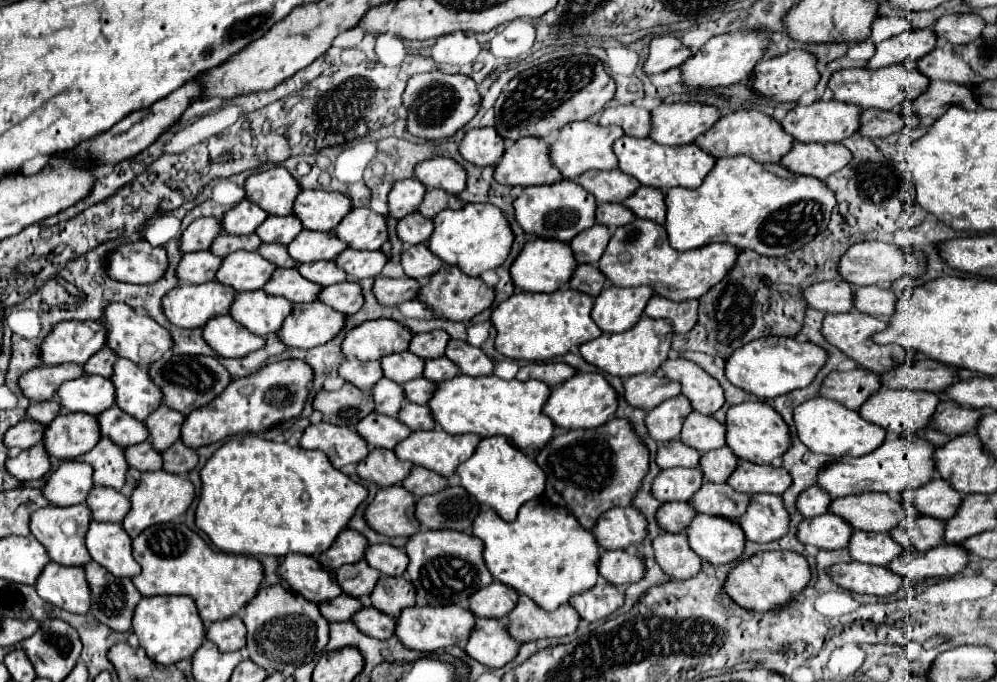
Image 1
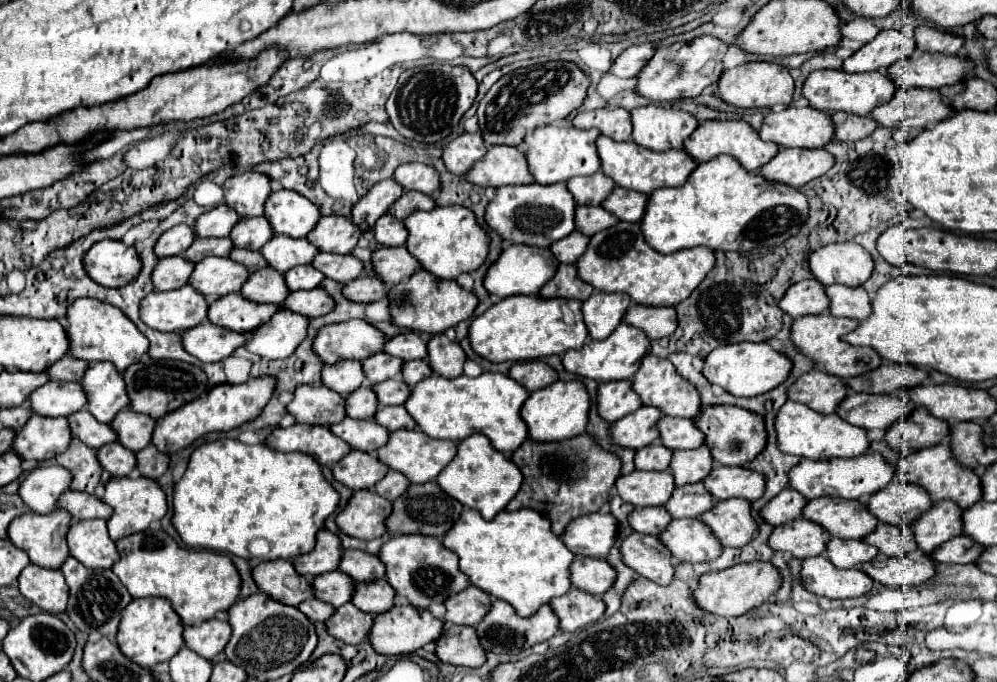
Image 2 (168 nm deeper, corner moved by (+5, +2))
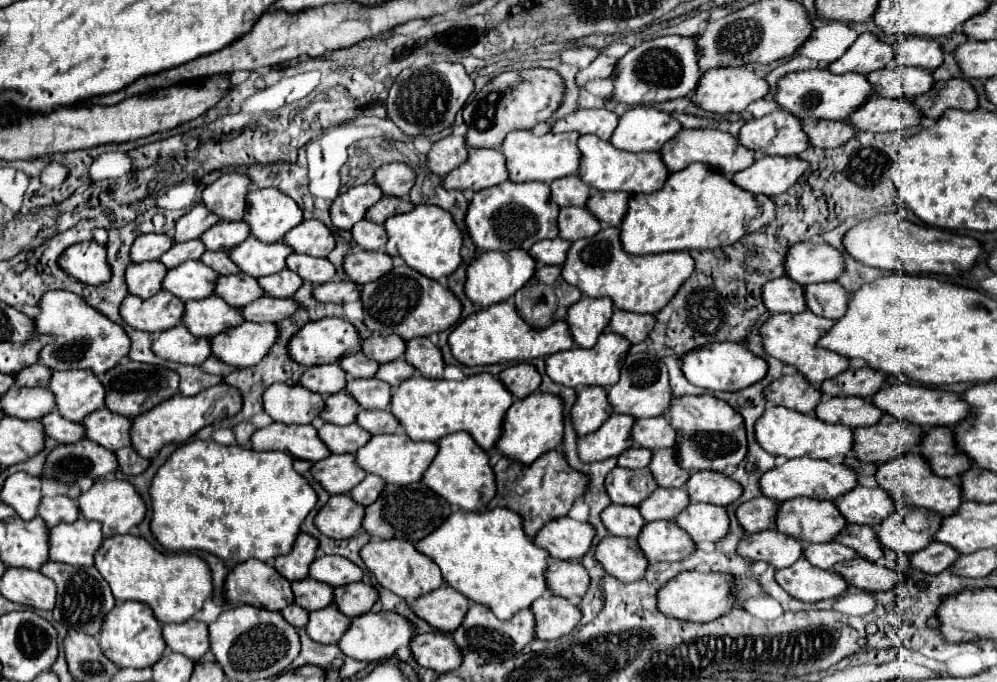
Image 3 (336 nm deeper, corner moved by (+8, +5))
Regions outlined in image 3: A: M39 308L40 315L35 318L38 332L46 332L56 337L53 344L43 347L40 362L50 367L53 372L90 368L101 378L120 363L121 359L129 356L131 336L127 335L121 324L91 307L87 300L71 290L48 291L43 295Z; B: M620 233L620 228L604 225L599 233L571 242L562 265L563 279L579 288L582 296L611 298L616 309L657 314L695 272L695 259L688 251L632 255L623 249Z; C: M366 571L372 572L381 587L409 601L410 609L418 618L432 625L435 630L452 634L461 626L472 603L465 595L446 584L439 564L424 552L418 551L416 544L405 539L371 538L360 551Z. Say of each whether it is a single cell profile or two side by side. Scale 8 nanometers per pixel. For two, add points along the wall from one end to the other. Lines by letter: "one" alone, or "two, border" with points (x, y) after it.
A: one
B: one
C: two, border (446, 584), (427, 593), (409, 601)

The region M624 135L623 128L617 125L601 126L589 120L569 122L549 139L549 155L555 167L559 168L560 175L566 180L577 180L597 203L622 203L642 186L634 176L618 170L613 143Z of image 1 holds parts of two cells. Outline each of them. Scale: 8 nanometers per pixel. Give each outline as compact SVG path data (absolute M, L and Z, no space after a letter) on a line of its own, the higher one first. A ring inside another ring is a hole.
M589 120L569 122L549 139L549 155L564 179L576 181L587 171L618 169L615 151L612 151L613 143L624 135L623 128L617 125L601 126L598 122Z
M618 169L587 171L577 181L597 203L622 203L642 186L634 176Z

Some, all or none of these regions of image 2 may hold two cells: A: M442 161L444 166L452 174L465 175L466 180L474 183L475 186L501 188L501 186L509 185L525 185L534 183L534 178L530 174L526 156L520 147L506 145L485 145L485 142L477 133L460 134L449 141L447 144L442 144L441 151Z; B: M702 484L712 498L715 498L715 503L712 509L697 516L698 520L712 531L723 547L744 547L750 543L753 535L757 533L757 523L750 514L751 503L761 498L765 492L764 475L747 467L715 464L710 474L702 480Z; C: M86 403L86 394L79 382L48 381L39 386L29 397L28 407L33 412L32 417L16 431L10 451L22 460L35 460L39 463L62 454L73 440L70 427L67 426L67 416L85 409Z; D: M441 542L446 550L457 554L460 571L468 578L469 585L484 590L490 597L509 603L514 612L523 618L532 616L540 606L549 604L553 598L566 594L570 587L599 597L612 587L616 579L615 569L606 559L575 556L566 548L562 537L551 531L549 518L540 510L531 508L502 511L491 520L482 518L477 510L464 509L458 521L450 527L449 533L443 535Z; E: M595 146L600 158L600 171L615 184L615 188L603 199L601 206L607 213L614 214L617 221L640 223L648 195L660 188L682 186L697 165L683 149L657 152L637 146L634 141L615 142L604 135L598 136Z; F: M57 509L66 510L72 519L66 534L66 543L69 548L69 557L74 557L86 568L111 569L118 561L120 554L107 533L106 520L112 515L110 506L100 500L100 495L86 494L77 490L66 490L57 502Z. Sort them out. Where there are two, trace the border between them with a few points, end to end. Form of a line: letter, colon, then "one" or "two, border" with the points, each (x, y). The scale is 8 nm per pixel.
A: two, border (488, 146), (481, 158), (465, 174)
B: two, border (715, 501), (730, 497), (744, 497), (751, 502)
C: two, border (33, 414), (38, 413), (46, 417), (66, 417)
D: two, border (575, 556), (568, 567), (569, 581), (572, 586)
E: two, border (615, 187), (633, 189), (647, 196)
F: two, border (72, 520), (100, 517), (105, 521)

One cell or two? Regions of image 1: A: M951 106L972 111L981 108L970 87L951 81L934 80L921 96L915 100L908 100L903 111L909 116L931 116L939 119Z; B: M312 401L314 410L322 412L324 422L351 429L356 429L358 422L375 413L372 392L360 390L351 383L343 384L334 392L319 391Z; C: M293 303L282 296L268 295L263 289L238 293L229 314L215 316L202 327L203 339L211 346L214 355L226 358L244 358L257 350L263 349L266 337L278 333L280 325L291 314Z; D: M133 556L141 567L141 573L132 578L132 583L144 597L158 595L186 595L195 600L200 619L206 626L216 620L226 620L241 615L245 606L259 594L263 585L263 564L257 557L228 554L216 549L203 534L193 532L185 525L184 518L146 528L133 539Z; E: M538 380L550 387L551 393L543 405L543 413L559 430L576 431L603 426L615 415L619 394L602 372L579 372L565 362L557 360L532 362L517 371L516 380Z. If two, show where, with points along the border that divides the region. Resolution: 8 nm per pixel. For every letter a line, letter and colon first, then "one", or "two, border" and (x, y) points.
A: one
B: one
C: two, border (228, 314), (244, 327), (265, 337)
D: one
E: two, border (578, 371), (564, 381), (551, 388)

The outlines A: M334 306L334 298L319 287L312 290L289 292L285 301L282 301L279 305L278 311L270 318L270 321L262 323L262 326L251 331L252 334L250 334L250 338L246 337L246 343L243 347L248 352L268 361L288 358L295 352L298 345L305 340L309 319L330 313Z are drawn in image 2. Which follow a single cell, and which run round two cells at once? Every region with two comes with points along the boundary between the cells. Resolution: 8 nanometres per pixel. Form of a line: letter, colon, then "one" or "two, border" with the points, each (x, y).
A: two, border (279, 309), (289, 309), (304, 315), (308, 319)

